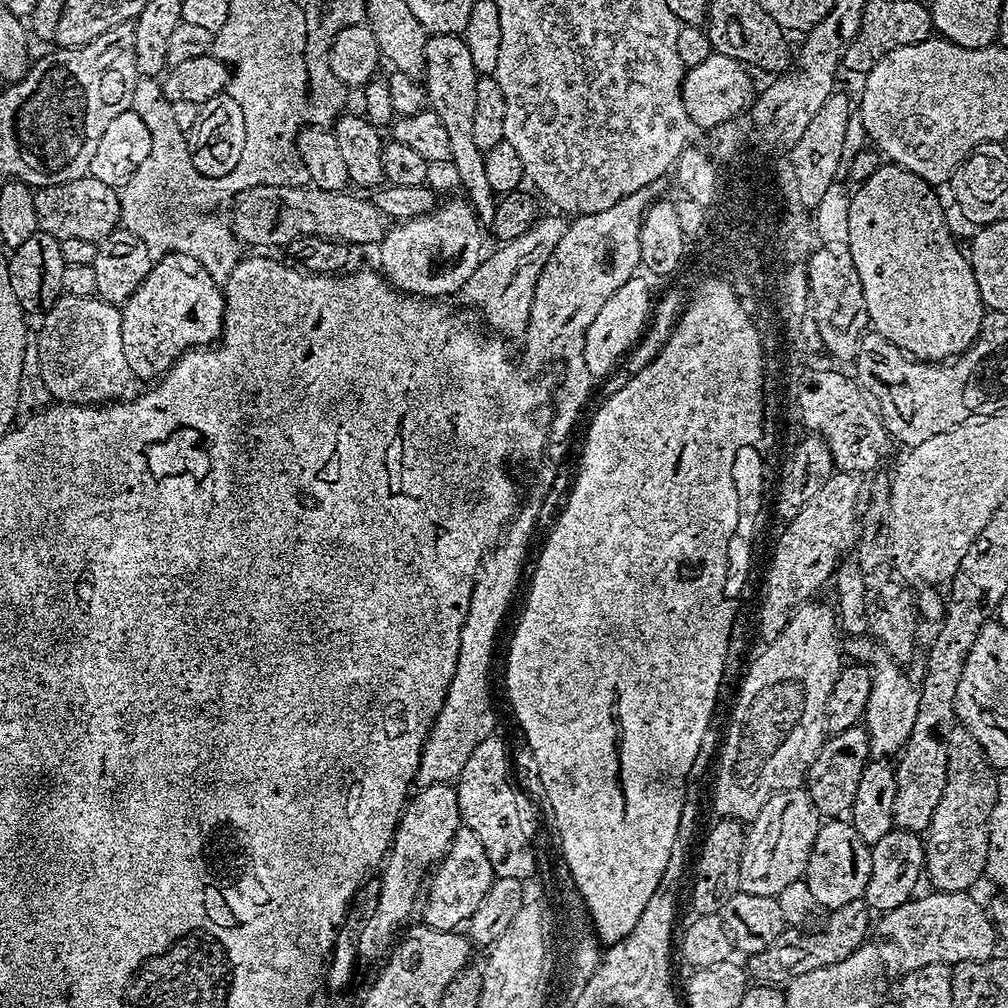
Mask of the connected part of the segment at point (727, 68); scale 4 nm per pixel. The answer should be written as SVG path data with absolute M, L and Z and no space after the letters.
M713 52L706 62L687 69L684 73L684 83L680 86L680 97L689 121L700 128L715 130L720 125L732 120L747 109L753 99L752 80L749 69L739 60L730 58L721 52Z

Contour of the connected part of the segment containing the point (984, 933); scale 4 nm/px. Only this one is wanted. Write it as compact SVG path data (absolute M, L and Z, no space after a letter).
M929 892L923 896L915 896L907 900L902 906L895 907L894 910L886 912L877 920L878 932L888 938L902 955L903 973L910 970L916 970L920 966L946 964L955 966L962 962L971 960L990 960L993 959L994 953L998 948L998 937L996 926L992 922L991 916L988 915L985 905L979 904L968 892Z

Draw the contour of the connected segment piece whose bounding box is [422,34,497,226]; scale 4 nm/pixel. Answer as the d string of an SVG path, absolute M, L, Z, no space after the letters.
M429 35L424 47L422 77L424 90L428 94L428 106L430 111L438 114L438 122L446 126L446 134L450 138L450 160L458 170L463 195L476 211L476 218L481 225L490 226L494 222L497 197L486 179L484 152L478 150L474 142L474 106L479 81L480 76L474 70L474 62L470 59L470 50L466 47L463 35Z

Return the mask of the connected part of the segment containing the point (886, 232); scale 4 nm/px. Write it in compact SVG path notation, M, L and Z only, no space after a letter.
M888 162L855 191L851 193L847 246L862 282L869 325L901 352L920 362L948 362L967 352L978 338L986 309L978 294L978 282L974 282L972 265L967 255L956 249L948 233L948 220L936 197L937 189Z

